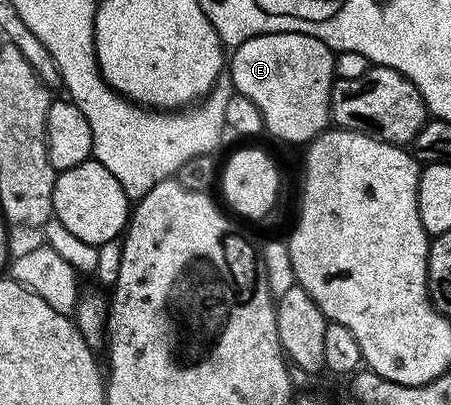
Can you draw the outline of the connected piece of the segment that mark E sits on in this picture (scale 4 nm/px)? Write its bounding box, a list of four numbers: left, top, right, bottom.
[228,33,336,143]

